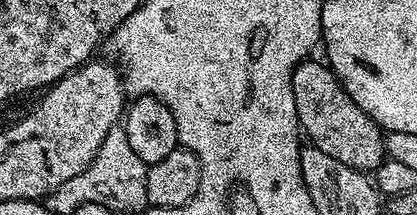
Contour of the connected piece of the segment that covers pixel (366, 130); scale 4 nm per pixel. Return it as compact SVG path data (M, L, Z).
M309 58L302 61L294 70L292 75L292 89L296 99L296 113L300 119L300 131L305 137L310 139L311 147L317 148L322 154L330 154L330 158L338 158L346 166L365 174L371 173L386 159L386 136L385 133L373 122L368 115L346 94L346 90L341 86L340 79L332 73L332 69L327 63L316 61L316 58Z

